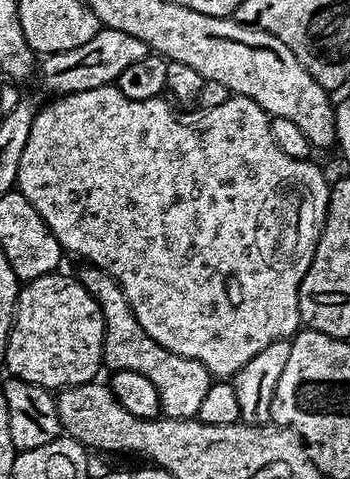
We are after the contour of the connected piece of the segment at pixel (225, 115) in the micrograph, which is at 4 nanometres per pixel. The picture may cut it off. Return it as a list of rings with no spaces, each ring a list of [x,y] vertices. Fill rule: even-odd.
[[[116,85],[97,87],[96,89],[88,89],[80,93],[64,95],[50,102],[54,103],[48,104],[43,111],[41,108],[35,114],[32,121],[32,129],[26,138],[24,153],[20,157],[20,169],[18,170],[18,181],[16,184],[17,190],[21,191],[23,197],[30,202],[32,209],[36,209],[36,213],[40,213],[40,217],[46,223],[46,228],[56,237],[56,241],[62,247],[63,252],[70,254],[71,251],[72,254],[79,255],[82,261],[85,261],[89,266],[98,267],[105,275],[112,276],[118,282],[118,287],[124,293],[124,297],[128,301],[136,321],[140,321],[140,325],[144,325],[148,337],[152,337],[157,343],[164,345],[164,349],[168,349],[180,357],[192,357],[196,361],[200,361],[200,365],[204,365],[210,370],[211,376],[233,377],[237,371],[244,369],[244,365],[248,365],[248,361],[252,361],[252,357],[256,357],[256,353],[260,353],[260,349],[264,349],[269,343],[275,343],[278,339],[290,339],[299,330],[302,318],[298,308],[298,294],[300,293],[300,285],[304,281],[304,273],[308,273],[308,265],[312,265],[312,257],[314,256],[314,250],[318,244],[320,233],[324,229],[331,184],[328,182],[328,179],[326,183],[321,169],[314,164],[314,161],[288,157],[288,153],[283,153],[280,145],[276,145],[276,141],[272,141],[271,116],[267,115],[264,109],[260,109],[260,105],[256,105],[256,101],[252,101],[249,95],[231,94],[230,99],[224,101],[224,105],[216,105],[216,109],[211,111],[203,110],[201,112],[202,116],[199,119],[181,119],[169,107],[171,104],[162,97],[149,99],[148,101],[132,101],[128,97],[124,97],[124,93],[120,93],[120,89]]]

